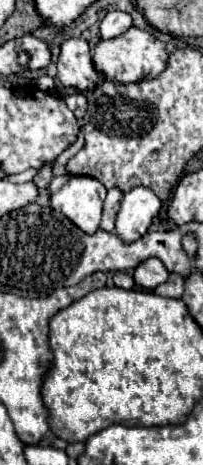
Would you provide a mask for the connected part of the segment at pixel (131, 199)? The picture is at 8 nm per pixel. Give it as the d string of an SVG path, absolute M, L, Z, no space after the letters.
M143 186L133 188L131 192L125 194L121 202L121 210L117 214L113 232L125 244L139 240L149 230L151 220L157 216L159 208L161 208L161 202L149 188L143 188Z

